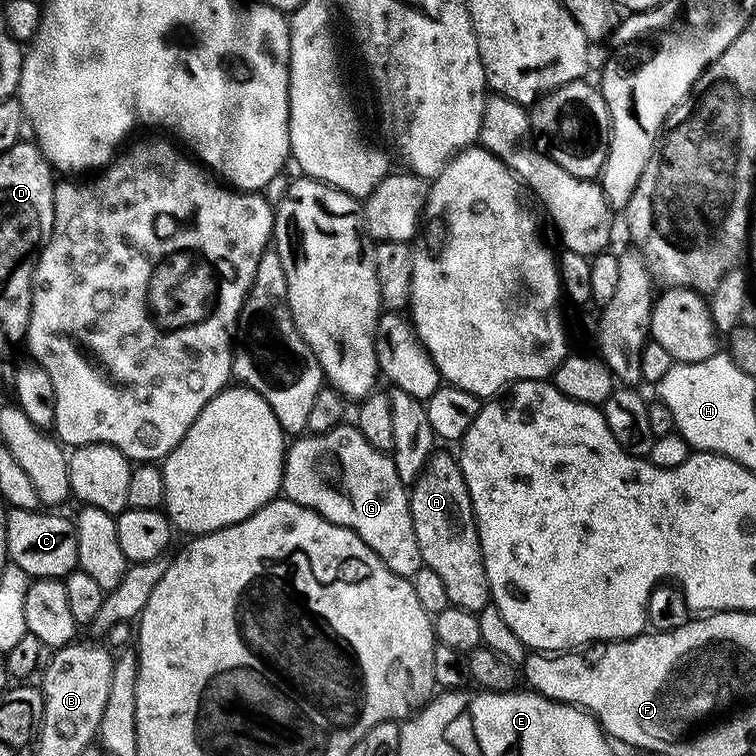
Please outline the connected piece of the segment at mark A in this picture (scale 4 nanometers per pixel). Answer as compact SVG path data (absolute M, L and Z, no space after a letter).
M433 451L420 476L410 485L408 505L414 538L418 538L418 550L424 559L423 567L434 570L442 578L451 607L480 613L490 603L486 566L468 487L460 461L453 453L451 456L448 452Z

